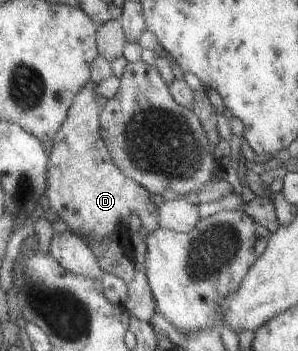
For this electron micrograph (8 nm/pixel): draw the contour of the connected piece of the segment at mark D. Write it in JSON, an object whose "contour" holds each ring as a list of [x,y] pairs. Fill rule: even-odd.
{"contour":[[[88,80],[78,90],[76,96],[72,98],[72,104],[68,107],[66,118],[52,138],[52,145],[47,153],[46,188],[44,188],[44,196],[48,200],[48,212],[56,214],[71,233],[90,242],[102,242],[105,238],[111,237],[120,224],[127,228],[127,218],[132,213],[136,214],[146,232],[152,232],[158,227],[158,223],[156,206],[150,201],[151,194],[142,186],[137,185],[134,180],[126,178],[114,166],[100,138],[98,115],[101,108],[96,102],[96,97],[99,96],[96,86],[92,80]]]}

